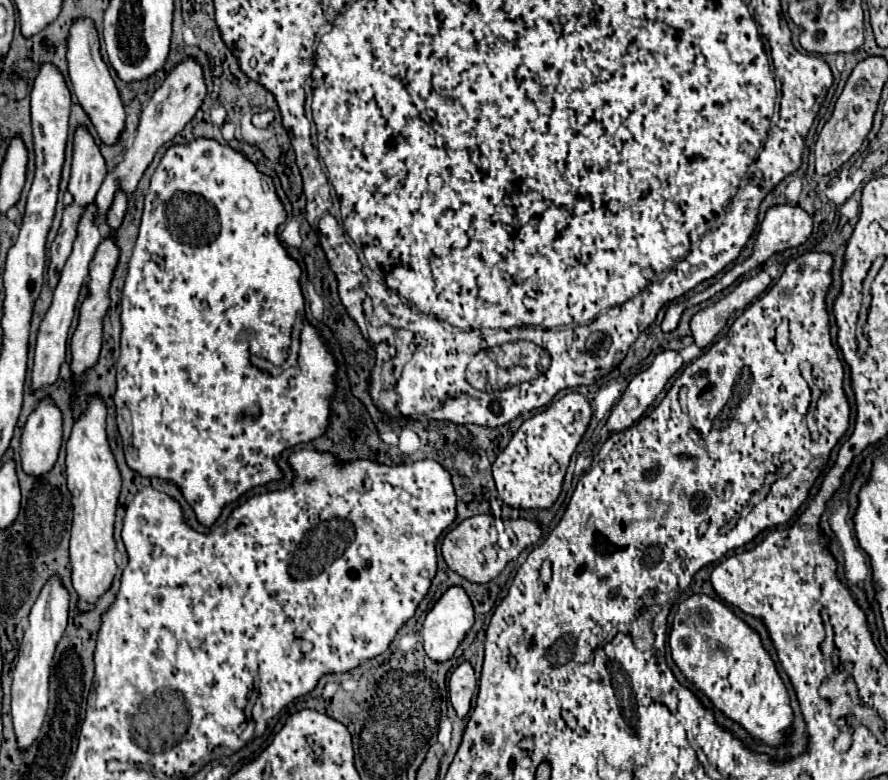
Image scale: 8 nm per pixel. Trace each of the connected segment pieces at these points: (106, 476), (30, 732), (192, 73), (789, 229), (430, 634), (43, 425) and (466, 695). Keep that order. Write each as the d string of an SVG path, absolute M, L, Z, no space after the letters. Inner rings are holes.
M92 398L86 414L74 424L72 436L66 450L66 472L68 490L72 494L72 538L70 538L70 570L72 586L78 596L78 612L90 612L98 600L110 590L112 580L118 572L114 560L114 520L116 504L120 496L120 472L116 468L112 450L106 438L106 406L102 400Z
M50 578L42 588L36 604L30 610L30 626L24 632L24 640L18 652L18 664L12 674L12 724L18 748L28 750L40 734L48 708L48 676L58 640L64 634L68 618L68 592L58 578Z
M188 56L182 62L178 62L170 74L166 76L166 80L162 82L162 86L154 92L152 100L148 102L148 106L142 110L142 118L136 130L136 138L132 148L124 154L124 158L118 162L118 166L114 166L110 170L110 174L106 176L104 184L100 186L98 194L96 194L96 204L100 206L100 214L96 216L96 224L104 224L104 210L108 210L110 202L112 202L112 194L122 188L128 194L132 194L138 186L138 180L142 178L144 170L148 168L148 164L152 162L154 154L166 144L170 142L198 112L198 108L202 106L206 96L206 84L204 84L204 72L202 66L198 64L196 58Z
M776 204L776 206L770 206L768 212L766 212L766 216L764 216L764 220L762 220L762 224L760 224L760 232L758 232L758 236L756 236L752 254L750 254L744 262L740 262L740 264L736 264L732 270L728 270L718 282L714 282L712 286L708 286L704 292L700 292L700 294L688 298L688 300L670 304L670 306L666 308L666 314L664 314L664 320L662 320L662 330L664 330L664 332L672 332L672 330L676 330L676 328L678 328L678 322L680 322L680 316L682 316L682 312L684 312L688 306L700 304L700 302L704 302L704 300L716 296L716 294L722 292L724 288L732 286L742 274L746 274L748 270L760 266L762 262L766 262L766 258L770 258L774 252L782 252L782 250L786 250L786 248L804 244L806 238L810 236L810 232L812 232L812 218L810 218L810 214L808 214L806 210L802 210L800 206L794 206L794 204Z
M450 586L432 606L432 610L426 614L426 620L422 624L420 634L422 634L422 644L424 644L426 654L436 662L448 660L454 654L456 646L466 636L466 632L472 628L472 624L474 624L474 612L472 612L472 602L466 590L462 586Z
M42 400L28 416L22 432L20 460L28 476L44 476L58 460L62 444L62 416L52 400Z
M468 660L454 668L450 682L448 682L448 690L450 690L450 702L456 710L456 714L460 718L464 718L470 712L472 694L476 692L476 676L474 676L474 668Z

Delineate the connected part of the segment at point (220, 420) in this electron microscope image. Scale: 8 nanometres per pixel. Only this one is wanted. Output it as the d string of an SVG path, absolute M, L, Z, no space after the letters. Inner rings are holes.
M194 138L188 144L170 146L152 176L150 190L144 200L140 234L128 264L120 301L122 329L120 355L116 364L118 390L114 394L116 422L124 444L126 464L144 478L162 478L174 482L182 490L186 502L192 506L202 526L212 526L220 518L224 506L236 502L248 490L256 486L264 486L274 480L282 480L284 474L278 466L278 456L286 448L320 438L322 434L326 434L330 426L330 416L332 416L330 402L336 392L338 360L334 358L326 340L312 324L304 324L300 332L296 328L298 314L302 314L304 310L304 296L300 290L302 268L286 252L286 248L276 236L276 230L284 220L286 220L286 210L276 194L272 178L262 174L242 152L236 152L228 144L222 146L210 138ZM206 150L210 150L210 156L204 156Z

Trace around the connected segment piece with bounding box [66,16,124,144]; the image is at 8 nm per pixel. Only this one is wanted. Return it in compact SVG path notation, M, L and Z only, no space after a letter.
M86 16L74 18L74 22L70 26L66 58L68 58L68 68L70 68L70 82L72 82L72 88L80 100L82 108L86 110L92 124L96 126L102 142L114 144L118 134L124 130L124 108L122 108L122 100L116 90L116 84L110 76L110 70L100 56L100 42L98 42L98 30L96 30L94 20L90 20Z

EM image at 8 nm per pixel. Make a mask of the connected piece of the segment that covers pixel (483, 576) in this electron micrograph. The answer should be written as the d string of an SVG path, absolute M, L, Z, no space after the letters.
M476 514L462 520L456 528L452 528L444 536L442 556L446 564L458 575L472 583L482 584L496 578L506 566L506 562L518 558L526 547L536 544L540 538L542 538L542 526L536 520L526 520L526 518L504 520L490 514Z

